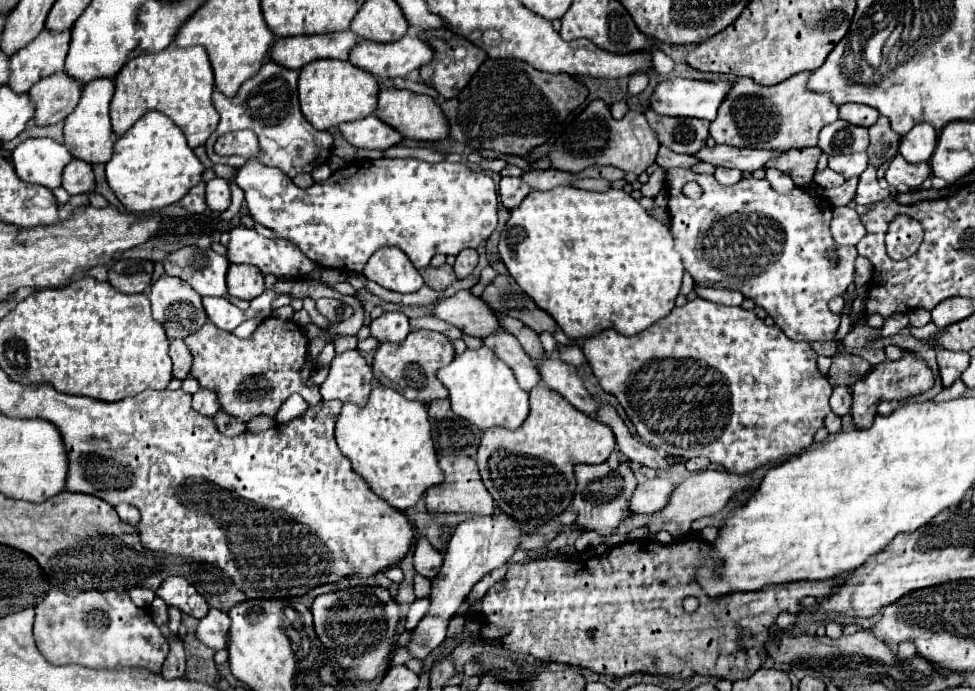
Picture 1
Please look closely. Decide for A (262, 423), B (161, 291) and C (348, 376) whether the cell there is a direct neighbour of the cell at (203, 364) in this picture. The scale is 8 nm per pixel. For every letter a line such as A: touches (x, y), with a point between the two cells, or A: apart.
A: touches (261, 415)
B: touches (196, 330)
C: touches (319, 392)

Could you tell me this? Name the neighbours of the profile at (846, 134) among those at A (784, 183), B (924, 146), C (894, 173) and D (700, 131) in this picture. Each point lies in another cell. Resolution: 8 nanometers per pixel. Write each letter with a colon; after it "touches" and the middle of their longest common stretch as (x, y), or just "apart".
A: apart
B: apart
C: apart
D: apart

